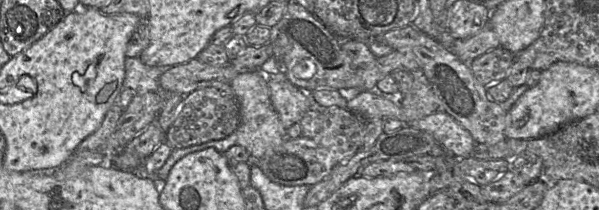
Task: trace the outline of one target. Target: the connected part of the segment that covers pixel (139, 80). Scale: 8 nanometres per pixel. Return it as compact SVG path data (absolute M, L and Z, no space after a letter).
M139 57L126 58L125 61L125 79L124 87L131 88L137 94L143 94L146 92L158 92L160 91L159 80L161 75L171 67L153 67L144 64Z

